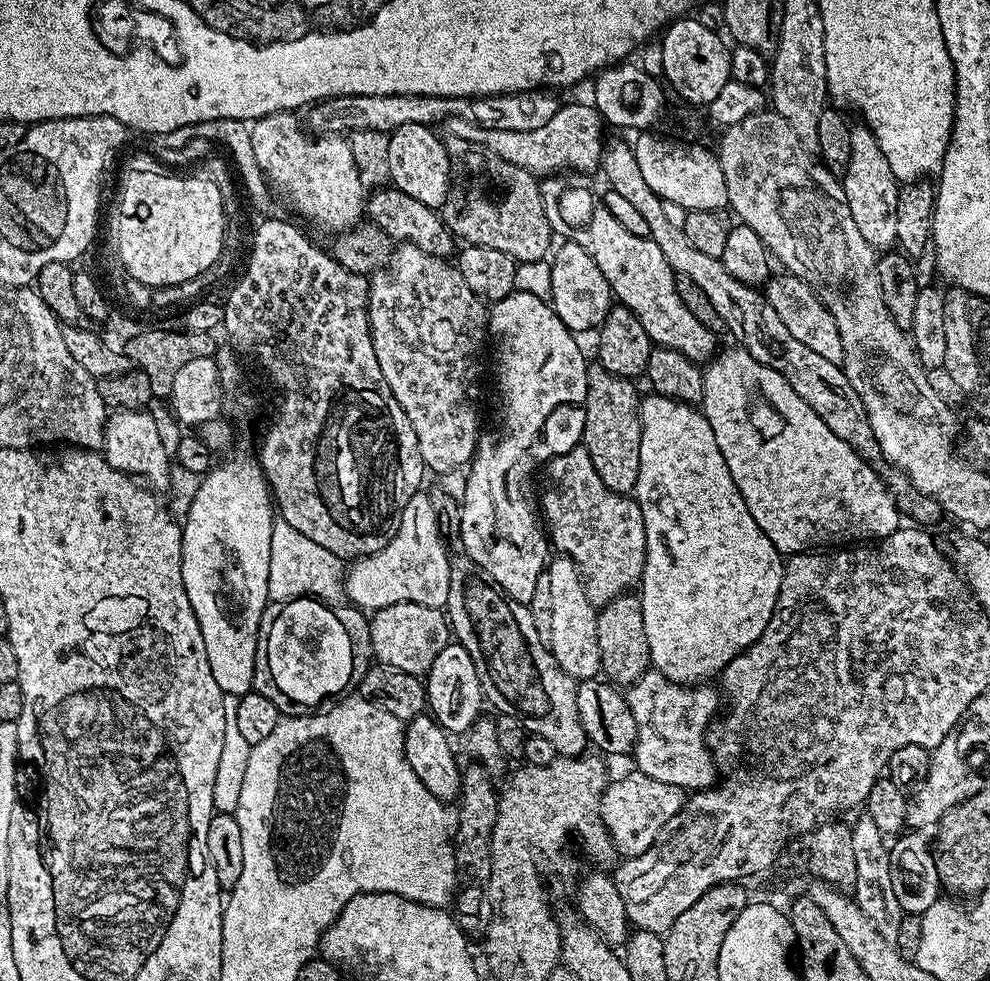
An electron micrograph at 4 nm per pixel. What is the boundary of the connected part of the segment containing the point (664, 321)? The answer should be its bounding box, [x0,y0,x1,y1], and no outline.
[540,174,718,362]

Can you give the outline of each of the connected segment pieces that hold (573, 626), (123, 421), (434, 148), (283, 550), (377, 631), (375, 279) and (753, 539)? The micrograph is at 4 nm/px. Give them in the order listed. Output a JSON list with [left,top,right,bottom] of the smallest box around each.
[[546,554,602,680],[102,410,173,494],[390,124,454,209],[269,519,346,601],[368,602,450,677],[368,243,489,474],[634,395,785,686]]

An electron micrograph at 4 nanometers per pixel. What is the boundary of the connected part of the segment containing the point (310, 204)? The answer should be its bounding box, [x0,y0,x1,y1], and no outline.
[250,111,366,234]

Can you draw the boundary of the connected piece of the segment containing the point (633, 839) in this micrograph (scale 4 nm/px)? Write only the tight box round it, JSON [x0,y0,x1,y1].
[600,771,686,859]

